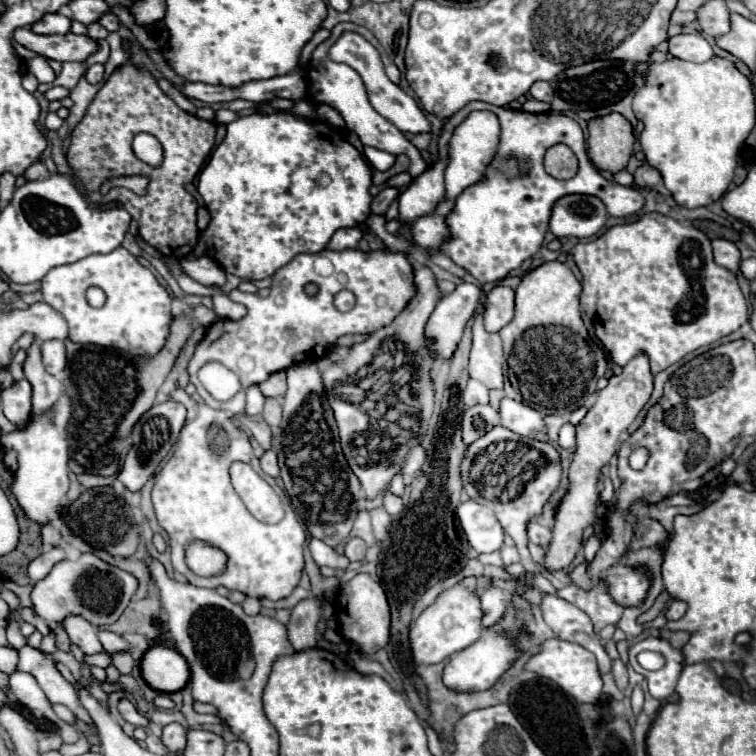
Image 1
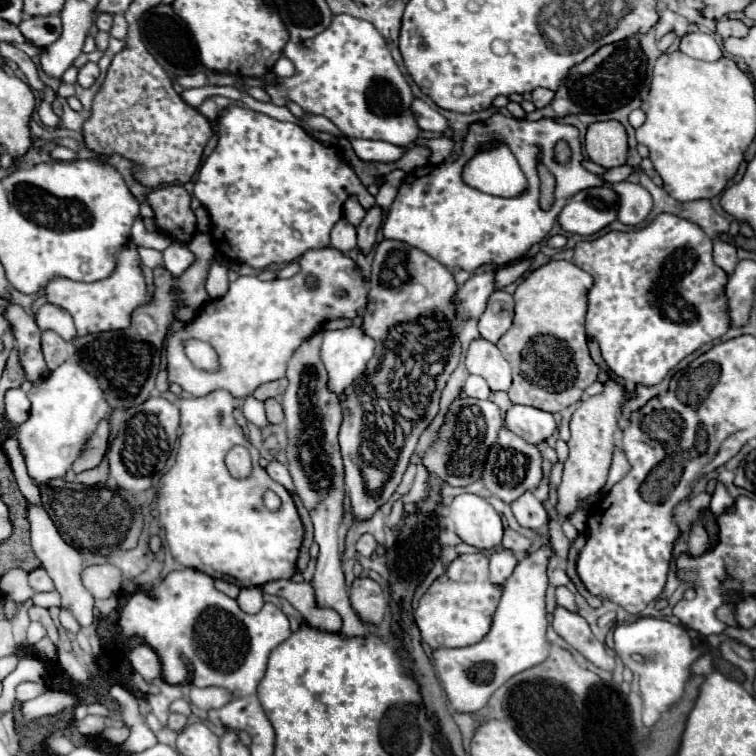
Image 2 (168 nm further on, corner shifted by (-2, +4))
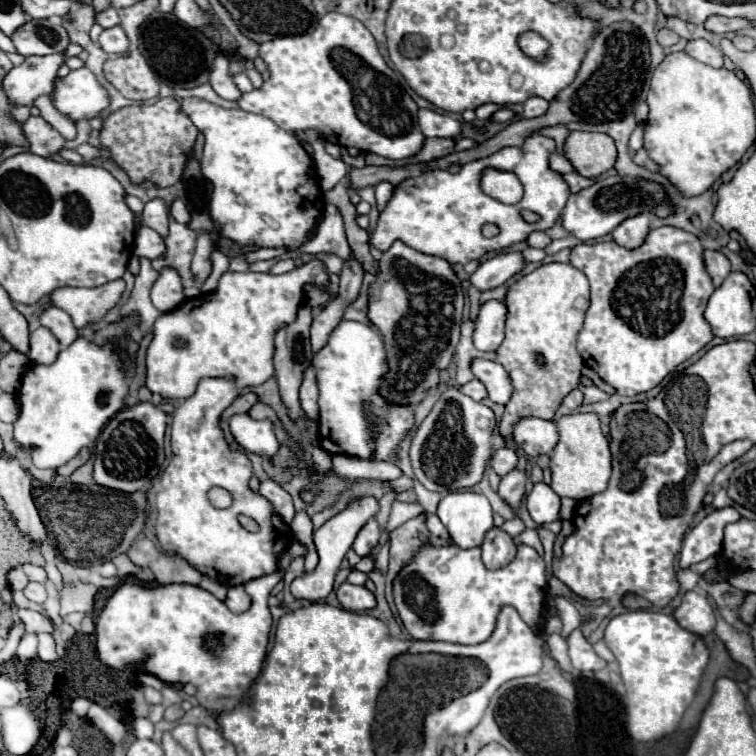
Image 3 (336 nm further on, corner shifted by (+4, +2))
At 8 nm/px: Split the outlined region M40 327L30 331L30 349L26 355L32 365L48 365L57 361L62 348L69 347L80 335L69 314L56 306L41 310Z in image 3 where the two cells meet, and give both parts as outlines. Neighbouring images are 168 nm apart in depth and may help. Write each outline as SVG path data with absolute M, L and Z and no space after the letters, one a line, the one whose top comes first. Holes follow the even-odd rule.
M50 305L41 310L38 314L38 322L40 322L40 326L44 326L53 333L53 336L57 338L63 348L69 347L72 342L75 342L80 337L69 314L56 308L56 306Z
M40 326L30 331L30 349L26 356L32 365L53 364L57 361L62 348L53 333L44 326Z

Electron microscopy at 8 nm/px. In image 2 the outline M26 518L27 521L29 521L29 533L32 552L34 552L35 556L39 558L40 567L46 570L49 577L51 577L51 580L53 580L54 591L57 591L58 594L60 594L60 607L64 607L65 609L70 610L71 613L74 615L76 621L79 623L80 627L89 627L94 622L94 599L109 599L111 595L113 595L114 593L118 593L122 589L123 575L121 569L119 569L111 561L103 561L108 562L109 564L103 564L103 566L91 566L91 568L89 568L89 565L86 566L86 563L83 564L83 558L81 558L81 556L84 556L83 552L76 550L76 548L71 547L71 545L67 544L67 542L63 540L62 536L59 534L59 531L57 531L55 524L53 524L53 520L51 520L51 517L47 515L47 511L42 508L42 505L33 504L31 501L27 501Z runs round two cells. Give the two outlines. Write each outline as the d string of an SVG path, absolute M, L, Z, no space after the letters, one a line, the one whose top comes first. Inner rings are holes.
M27 501L26 518L29 521L29 533L32 552L39 558L40 567L46 570L51 580L53 580L54 591L60 594L60 607L71 611L80 627L89 627L94 622L94 597L85 588L82 581L86 563L83 564L83 552L71 547L63 540L57 531L51 517L42 505L33 504Z
M103 561L108 562L109 564L103 564L103 566L91 566L89 568L89 565L85 566L84 572L82 573L82 581L89 591L91 595L93 595L94 599L109 599L111 595L114 593L118 593L122 589L122 583L123 583L123 575L121 569L119 569L116 565L114 565L111 561Z

